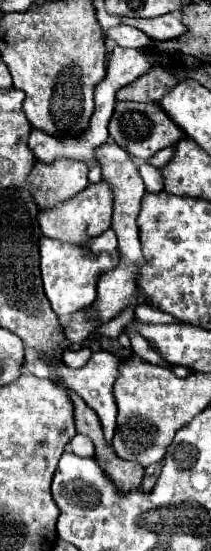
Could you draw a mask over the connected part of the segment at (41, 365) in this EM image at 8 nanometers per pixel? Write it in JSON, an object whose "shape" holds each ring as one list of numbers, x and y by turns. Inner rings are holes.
{"shape":[[97,351,93,353,91,361,81,367,81,369,71,369,67,367,65,363,57,363,57,365,51,365,49,359,35,359,33,363,33,357,29,357,25,361,25,369,37,377,47,377,47,379,63,379,65,387,73,389,77,395,81,395,81,399,99,415,101,419,101,425,103,425,103,433,105,433,105,441,111,443,113,439,113,433,115,433,115,417,117,417,117,405,115,405,115,399,113,399,113,383,117,379,117,371,119,371,119,363,121,359,111,355,111,353,105,353,105,351]]}

